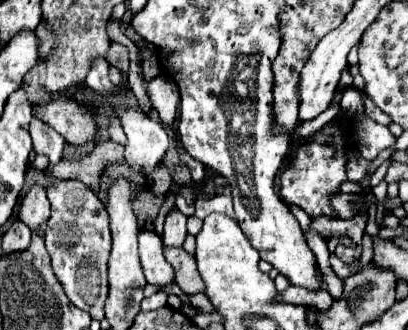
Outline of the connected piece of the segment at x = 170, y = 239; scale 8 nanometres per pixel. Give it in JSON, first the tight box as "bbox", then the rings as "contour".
{"bbox":[161,208,187,248],"contour":[[[173,208],[169,212],[169,216],[165,218],[165,226],[163,226],[163,234],[161,234],[163,248],[175,248],[185,242],[185,236],[187,236],[185,224],[187,224],[187,216],[183,216],[177,208]]]}

